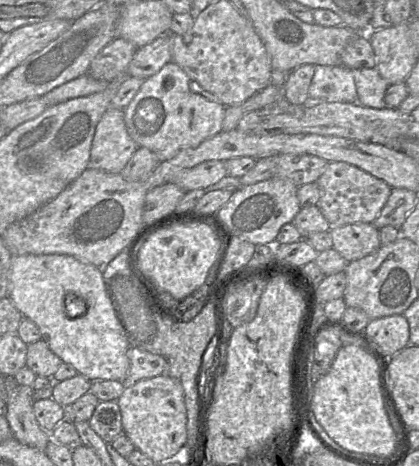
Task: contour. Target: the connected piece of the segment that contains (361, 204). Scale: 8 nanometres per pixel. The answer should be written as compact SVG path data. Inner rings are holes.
M329 162L316 183L320 189L320 199L316 206L331 228L355 223L373 223L392 190L383 180L346 162Z

